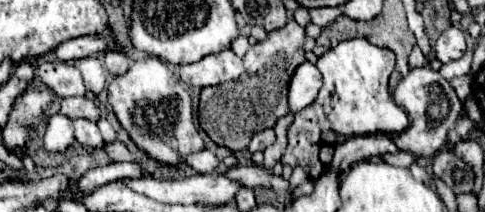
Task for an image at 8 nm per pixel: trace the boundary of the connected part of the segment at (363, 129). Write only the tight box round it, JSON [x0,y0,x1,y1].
[282,38,408,178]

